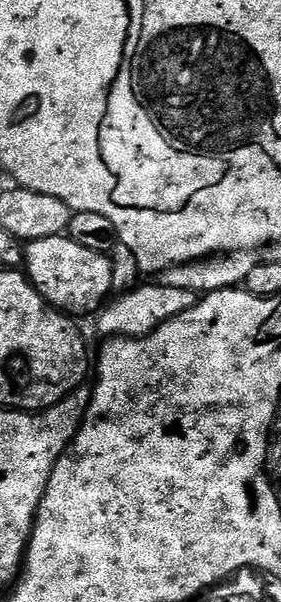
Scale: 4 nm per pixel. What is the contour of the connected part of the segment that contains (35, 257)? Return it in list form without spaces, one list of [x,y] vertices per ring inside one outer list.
[[[65,234],[35,240],[28,243],[23,250],[23,270],[29,283],[49,301],[49,305],[66,312],[85,310],[93,305],[96,307],[102,300],[110,297],[113,266],[109,260],[109,254],[91,252],[91,248],[75,244],[75,240],[71,240]]]

